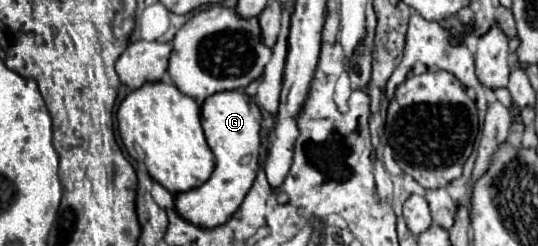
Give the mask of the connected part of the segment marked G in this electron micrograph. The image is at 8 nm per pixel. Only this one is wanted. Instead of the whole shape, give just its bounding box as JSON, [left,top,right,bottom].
[173,90,261,230]

